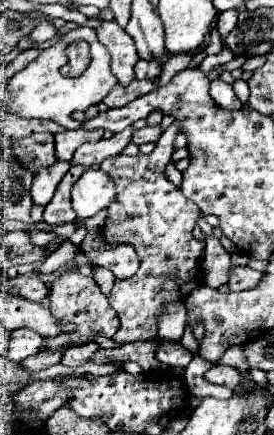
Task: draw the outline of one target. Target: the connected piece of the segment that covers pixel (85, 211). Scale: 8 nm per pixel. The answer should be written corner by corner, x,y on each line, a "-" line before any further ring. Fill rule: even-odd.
86,170
78,182
72,188
72,208
74,208
74,196
76,196
76,216
78,218
90,218
96,212
104,210
110,200
114,200
114,182
110,182
108,176
104,176
102,170

